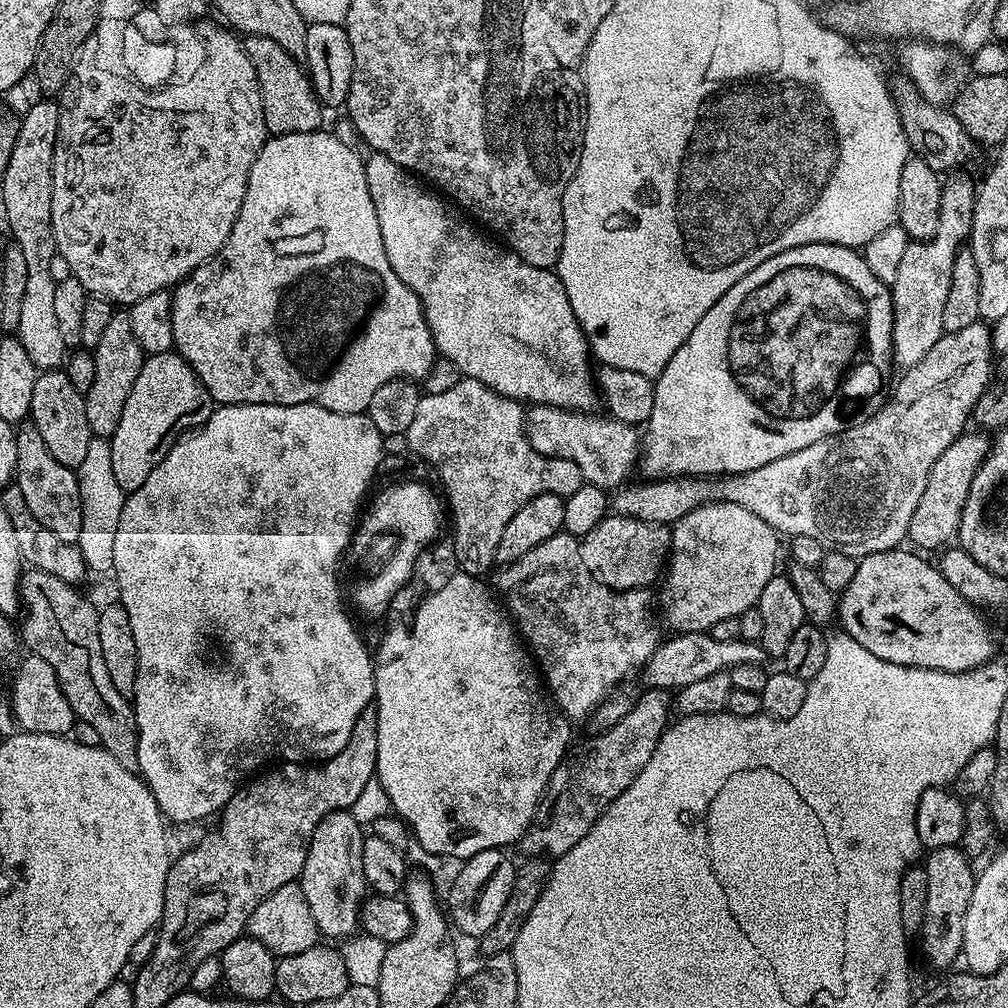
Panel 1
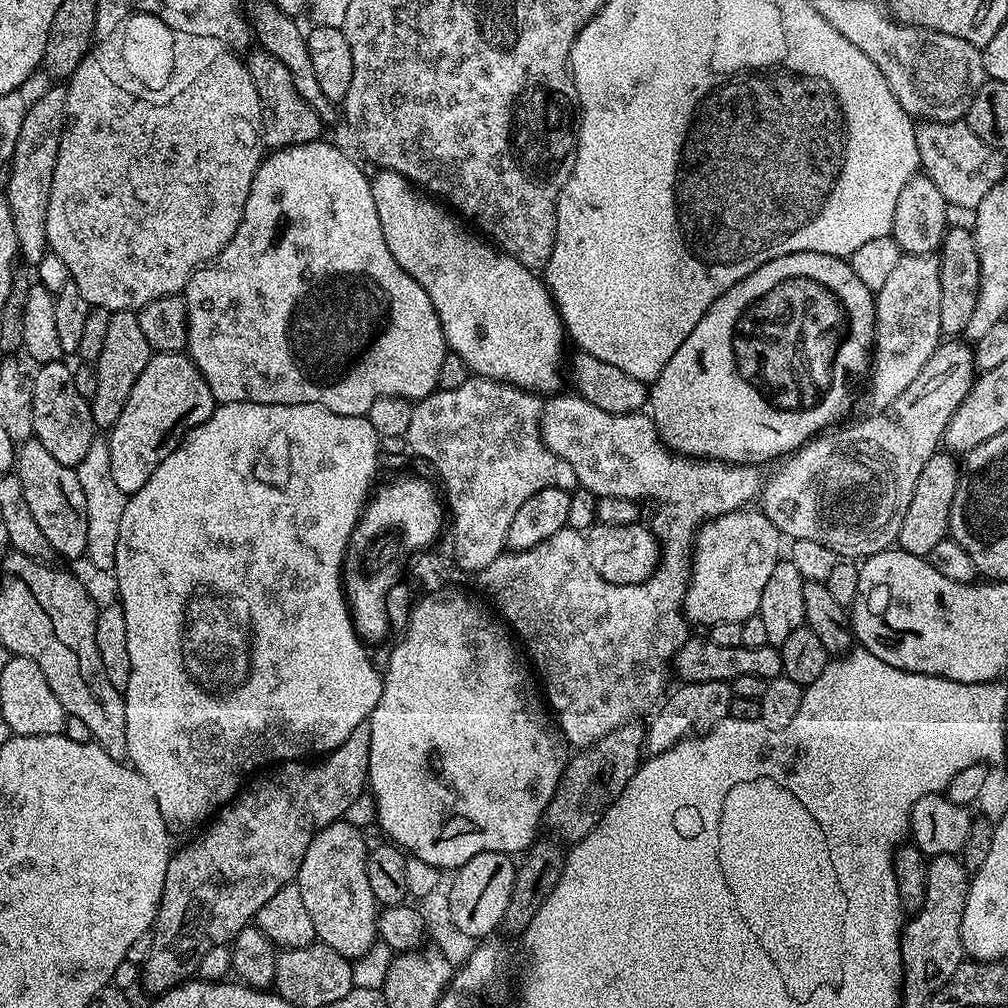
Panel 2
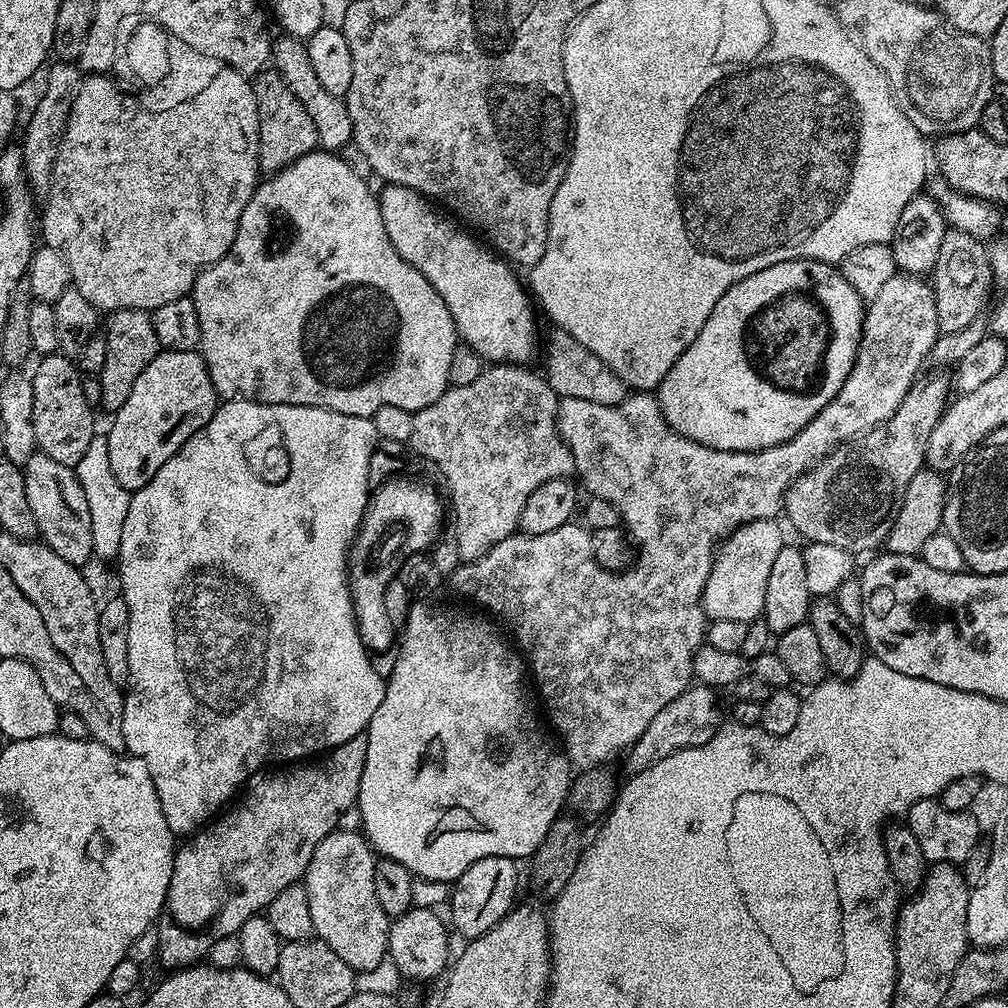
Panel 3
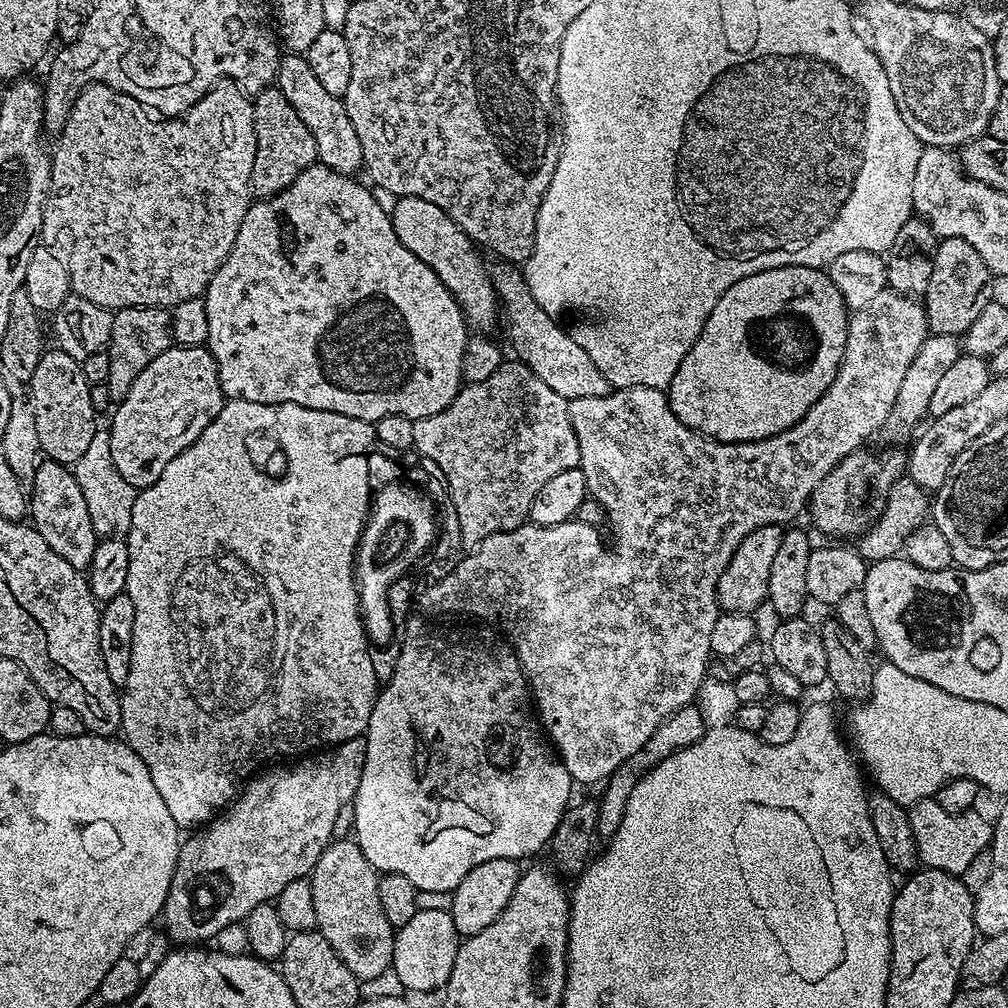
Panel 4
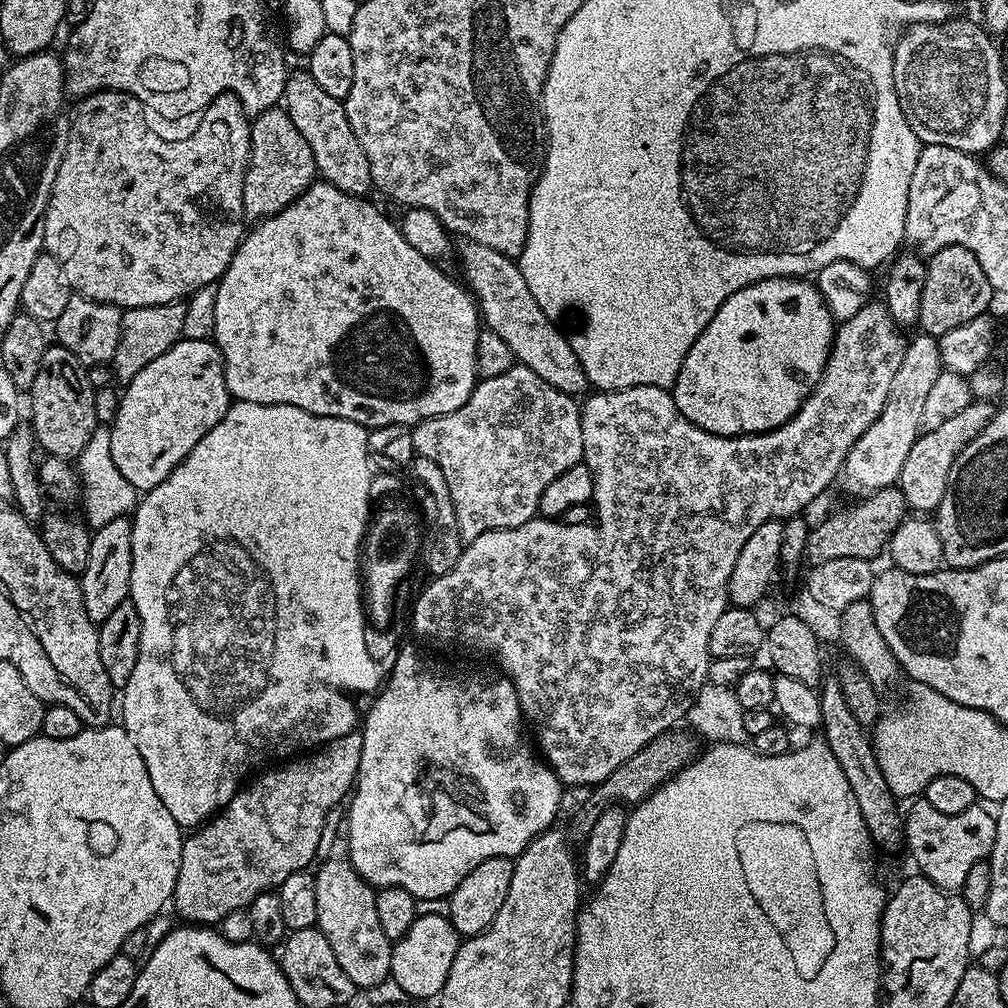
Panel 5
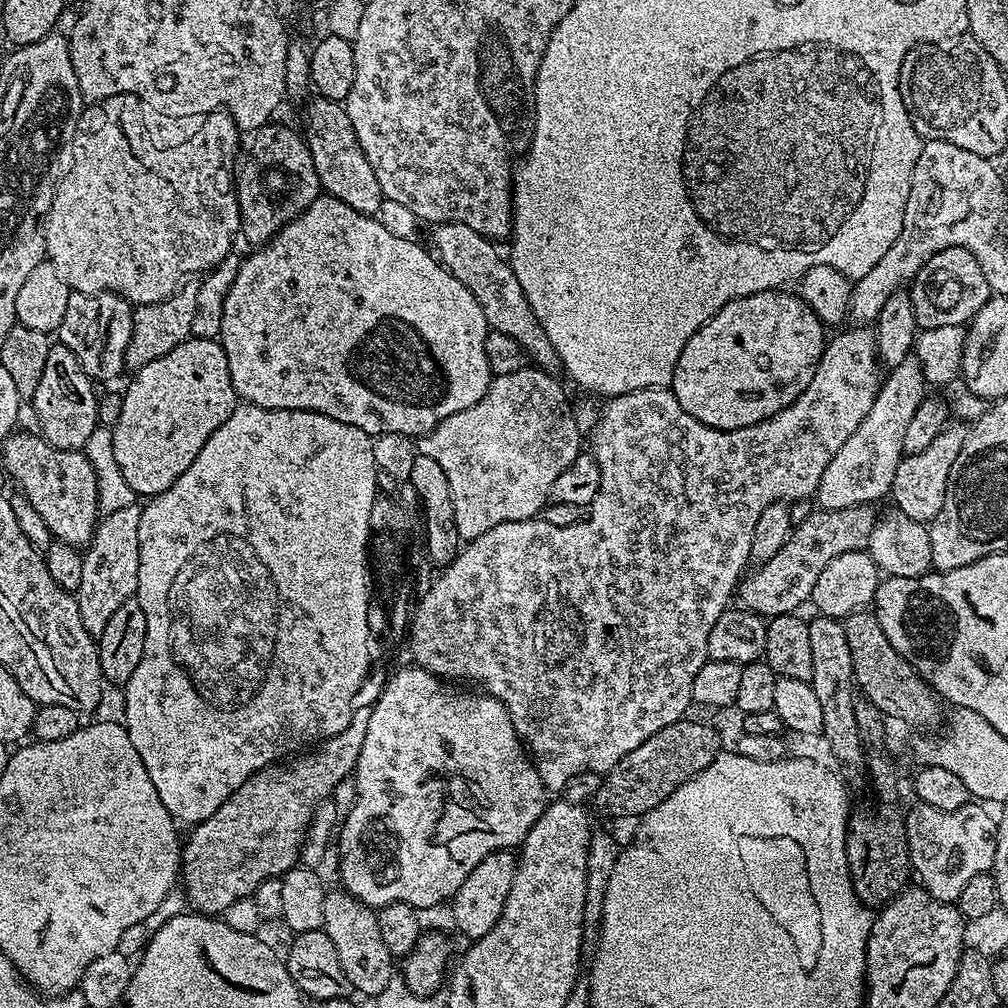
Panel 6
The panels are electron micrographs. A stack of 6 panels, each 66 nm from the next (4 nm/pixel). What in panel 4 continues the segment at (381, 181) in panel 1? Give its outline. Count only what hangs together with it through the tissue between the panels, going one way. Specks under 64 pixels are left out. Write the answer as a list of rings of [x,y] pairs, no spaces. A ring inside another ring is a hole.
[[[402,196],[395,203],[396,205],[391,205],[390,215],[394,234],[398,234],[398,242],[402,242],[402,246],[406,246],[406,250],[410,250],[410,254],[414,254],[419,260],[426,262],[426,266],[430,266],[430,270],[434,270],[434,274],[438,274],[442,286],[446,286],[446,290],[450,290],[450,294],[454,294],[458,306],[464,312],[464,319],[473,329],[488,330],[484,328],[490,327],[495,320],[498,320],[498,301],[492,285],[489,265],[487,263],[484,265],[477,245],[473,244],[472,239],[445,214],[442,206],[434,206],[434,202],[426,202],[426,198],[417,196]]]

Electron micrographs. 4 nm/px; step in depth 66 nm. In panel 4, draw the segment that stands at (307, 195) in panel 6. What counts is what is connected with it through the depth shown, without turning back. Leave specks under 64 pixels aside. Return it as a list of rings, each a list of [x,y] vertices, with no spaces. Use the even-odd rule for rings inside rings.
[[[269,86],[253,99],[255,118],[255,160],[251,171],[253,193],[260,198],[275,196],[297,177],[297,174],[317,161],[314,136],[286,96],[275,86]]]

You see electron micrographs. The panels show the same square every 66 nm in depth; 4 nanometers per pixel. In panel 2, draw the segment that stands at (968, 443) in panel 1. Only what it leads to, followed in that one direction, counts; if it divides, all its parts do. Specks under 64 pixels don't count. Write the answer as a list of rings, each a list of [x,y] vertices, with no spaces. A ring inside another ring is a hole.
[[[938,450],[926,462],[922,474],[918,474],[918,486],[914,486],[914,498],[906,509],[906,518],[902,518],[902,530],[898,530],[898,544],[903,551],[925,558],[949,535],[948,519],[954,502],[954,494],[960,485],[961,469],[955,455]]]

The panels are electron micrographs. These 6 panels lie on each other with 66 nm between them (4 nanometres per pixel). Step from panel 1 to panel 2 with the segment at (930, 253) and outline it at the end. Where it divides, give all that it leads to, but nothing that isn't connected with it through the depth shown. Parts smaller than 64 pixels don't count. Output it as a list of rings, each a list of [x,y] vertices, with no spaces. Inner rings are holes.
[[[901,255],[898,266],[888,275],[876,298],[876,338],[870,357],[868,392],[872,395],[872,408],[890,406],[934,354],[942,342],[938,322],[938,302],[942,298],[940,261],[935,255]],[[872,376],[872,377],[871,377]]]

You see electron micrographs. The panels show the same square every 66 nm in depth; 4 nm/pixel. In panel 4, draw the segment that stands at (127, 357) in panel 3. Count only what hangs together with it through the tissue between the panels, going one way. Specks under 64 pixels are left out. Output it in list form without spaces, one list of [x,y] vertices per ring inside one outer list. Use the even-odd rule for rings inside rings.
[[[118,308],[112,312],[112,329],[110,330],[110,338],[108,339],[108,347],[106,349],[106,357],[108,356],[108,377],[106,383],[108,392],[111,394],[113,401],[119,402],[124,399],[126,393],[130,390],[130,386],[134,386],[134,378],[138,378],[138,374],[142,374],[142,370],[146,366],[150,366],[150,362],[154,362],[154,358],[158,358],[158,354],[162,354],[166,349],[173,347],[172,339],[172,317],[167,308]]]

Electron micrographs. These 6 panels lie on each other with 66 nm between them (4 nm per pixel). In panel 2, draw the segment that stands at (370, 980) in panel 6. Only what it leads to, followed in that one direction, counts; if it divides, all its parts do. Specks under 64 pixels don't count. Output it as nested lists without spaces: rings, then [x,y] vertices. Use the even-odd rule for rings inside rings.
[[[336,818],[331,824],[325,824],[314,834],[310,846],[306,846],[306,858],[300,859],[300,869],[294,881],[298,890],[302,890],[302,903],[314,921],[316,940],[330,946],[330,950],[338,950],[338,954],[353,962],[370,951],[378,940],[378,905],[374,890],[370,890],[370,878],[366,878],[370,844],[364,841],[364,836],[361,829],[348,824],[344,818]]]

